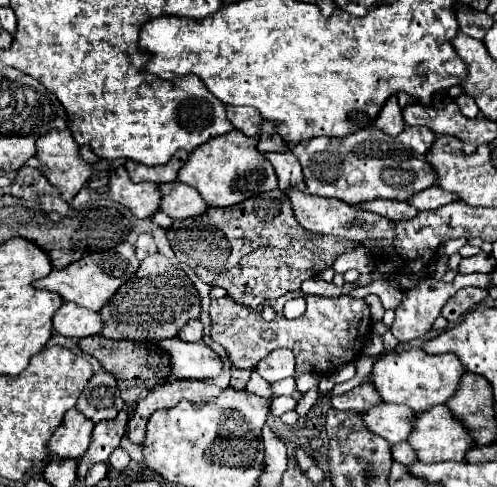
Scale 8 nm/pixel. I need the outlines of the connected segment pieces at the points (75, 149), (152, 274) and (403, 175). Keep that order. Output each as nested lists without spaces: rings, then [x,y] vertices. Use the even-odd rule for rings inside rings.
[[[50,130],[36,142],[36,158],[48,166],[46,178],[60,190],[62,200],[70,202],[84,182],[96,174],[94,164],[86,162],[70,130]]]
[[[152,254],[142,260],[138,272],[122,284],[114,298],[100,310],[104,320],[102,336],[112,340],[166,340],[178,336],[178,332],[190,322],[200,318],[200,296],[190,278],[168,262],[162,254]]]
[[[370,126],[344,138],[310,138],[294,144],[292,152],[302,164],[310,194],[338,198],[346,204],[364,204],[378,198],[408,200],[436,184],[436,172],[426,160],[436,134],[430,128],[406,126],[400,136],[386,136]]]

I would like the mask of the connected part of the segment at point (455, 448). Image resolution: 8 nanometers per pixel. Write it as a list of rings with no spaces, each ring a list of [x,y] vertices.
[[[436,406],[430,412],[418,414],[414,432],[408,438],[408,442],[414,448],[418,460],[424,464],[466,462],[466,452],[470,452],[470,448],[476,446],[476,440],[472,438],[472,432],[466,428],[466,424],[462,424],[462,420],[458,420],[446,406]]]

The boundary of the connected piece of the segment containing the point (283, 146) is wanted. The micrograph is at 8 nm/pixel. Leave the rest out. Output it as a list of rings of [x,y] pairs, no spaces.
[[[262,122],[262,132],[260,132],[260,142],[258,142],[260,152],[288,152],[288,142],[282,140],[278,134],[278,126],[274,122]]]

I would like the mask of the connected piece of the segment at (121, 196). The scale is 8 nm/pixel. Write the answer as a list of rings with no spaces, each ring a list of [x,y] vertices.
[[[124,166],[116,168],[114,176],[108,182],[108,192],[100,198],[110,198],[114,202],[124,204],[134,212],[136,218],[150,218],[160,210],[162,194],[158,192],[158,186],[154,182],[140,182],[134,184],[128,178],[128,172]]]

